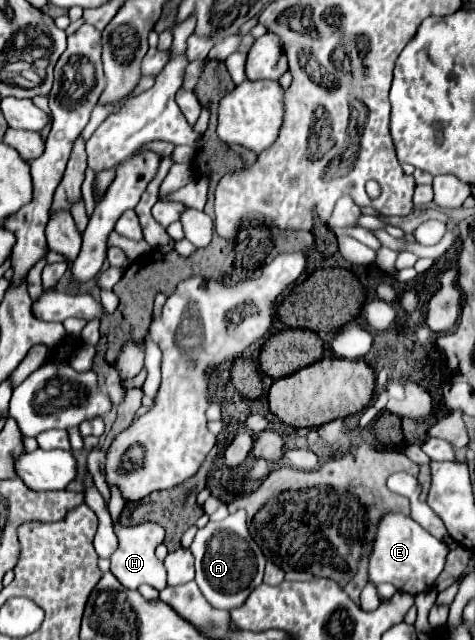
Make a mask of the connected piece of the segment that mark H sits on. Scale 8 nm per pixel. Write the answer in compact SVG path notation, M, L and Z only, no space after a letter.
M109 485L109 491L111 491L111 497L109 497L109 513L113 517L113 527L115 527L115 533L119 537L119 547L117 551L111 555L111 573L117 577L117 581L127 587L127 589L137 589L141 585L151 585L159 591L163 591L167 587L167 581L165 581L165 567L163 567L163 561L159 561L155 557L155 549L159 543L163 543L165 539L165 529L159 527L157 523L143 523L139 527L121 527L117 523L117 517L125 505L125 499L119 491L119 487L113 487Z

